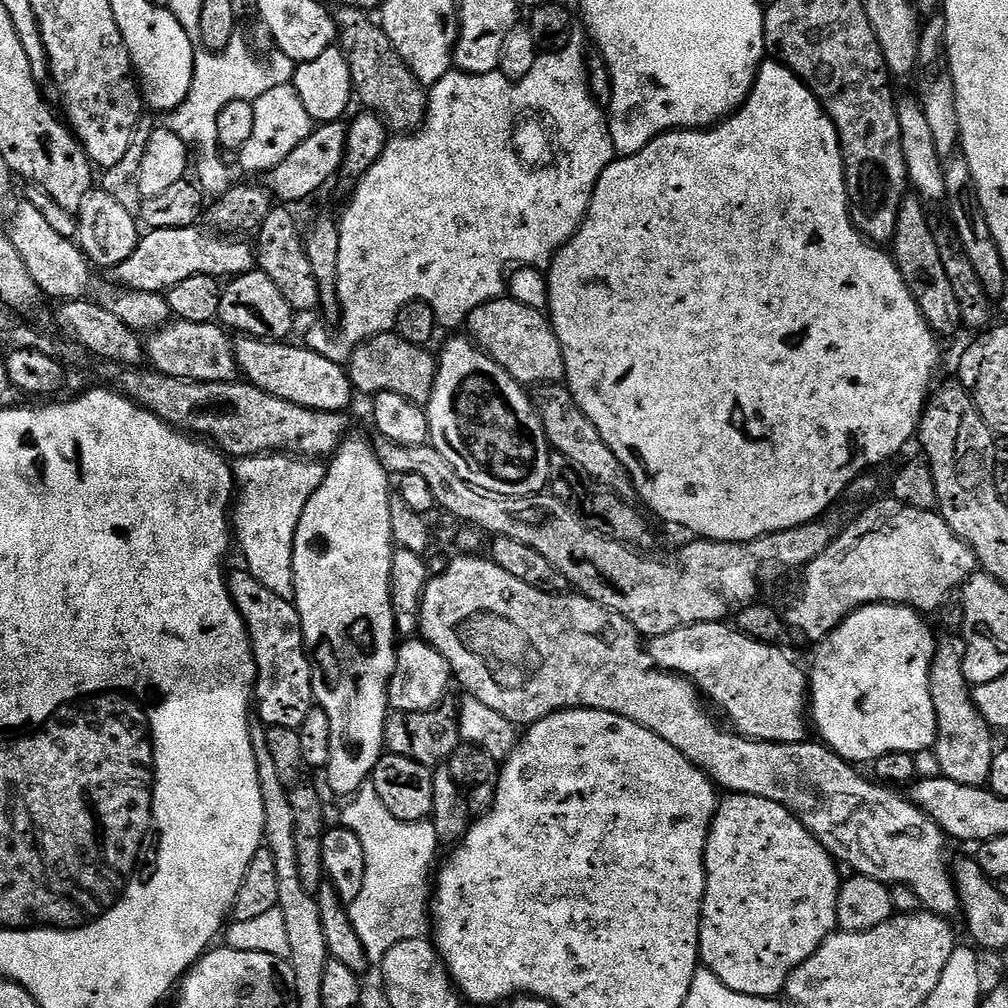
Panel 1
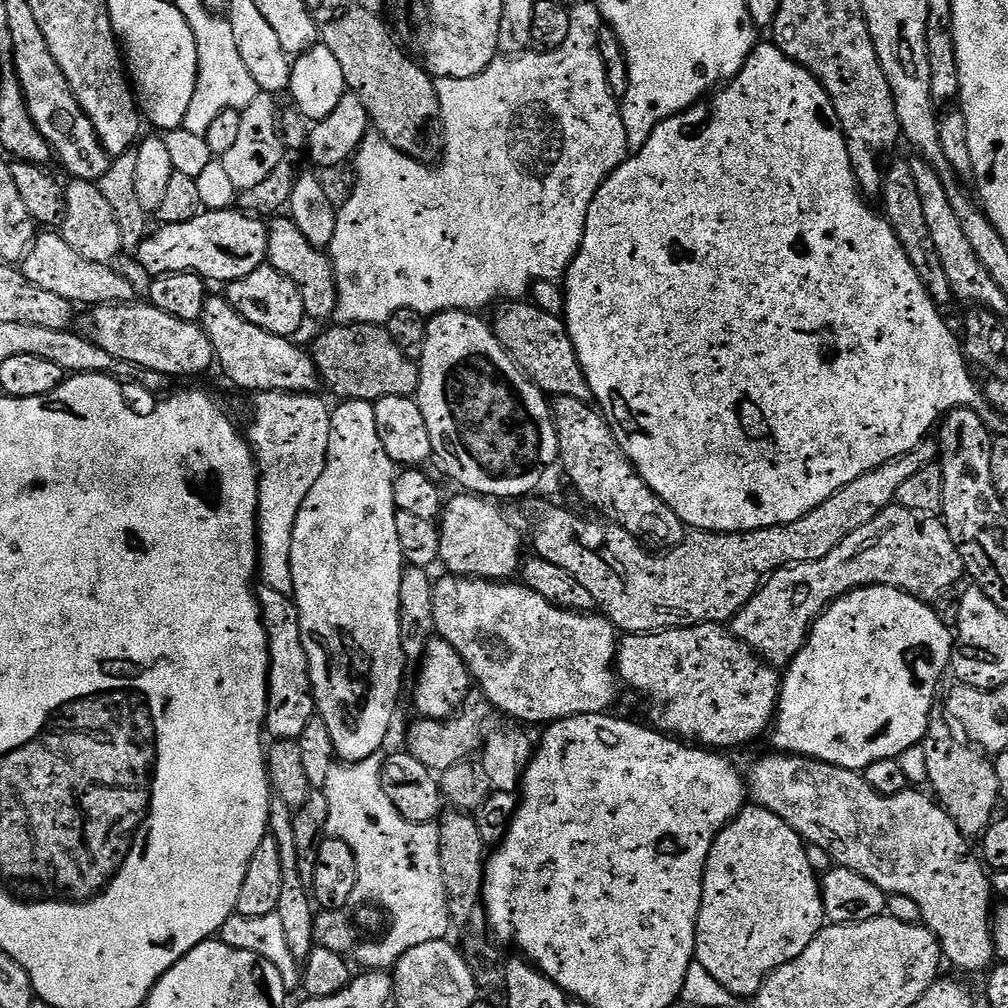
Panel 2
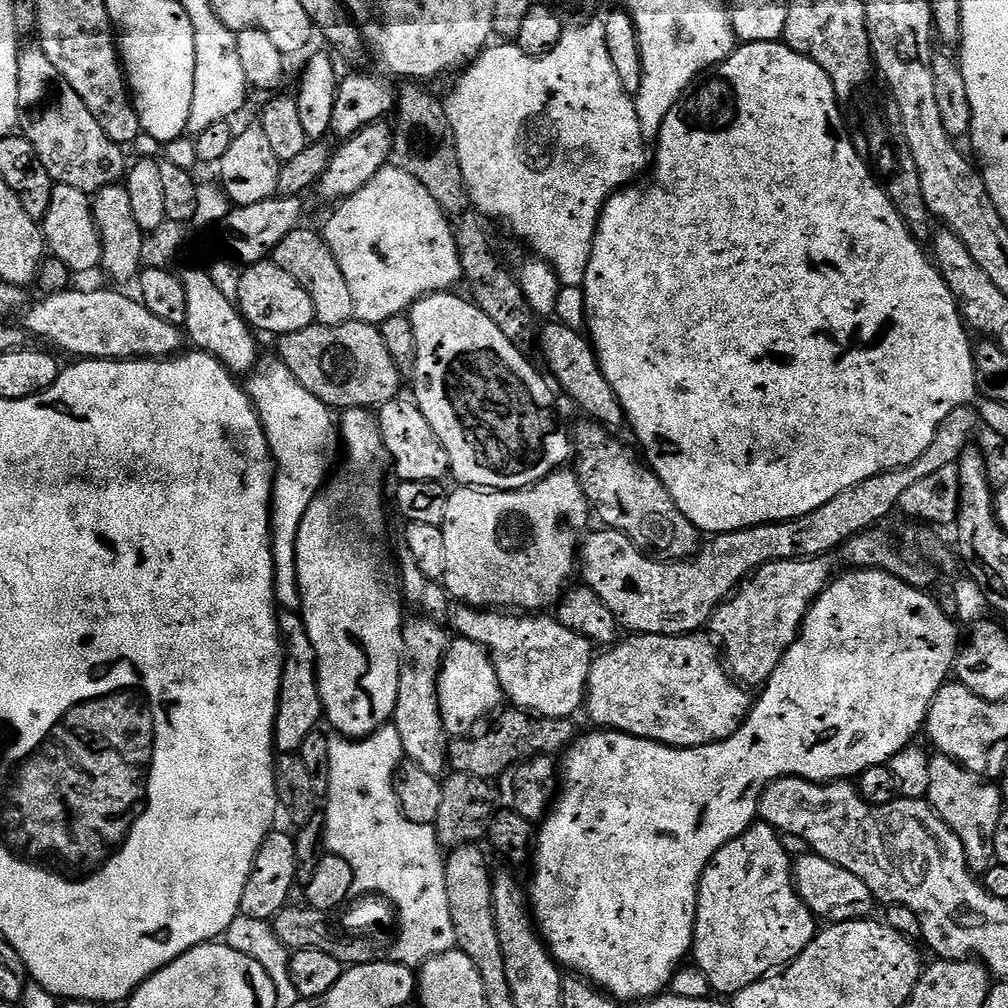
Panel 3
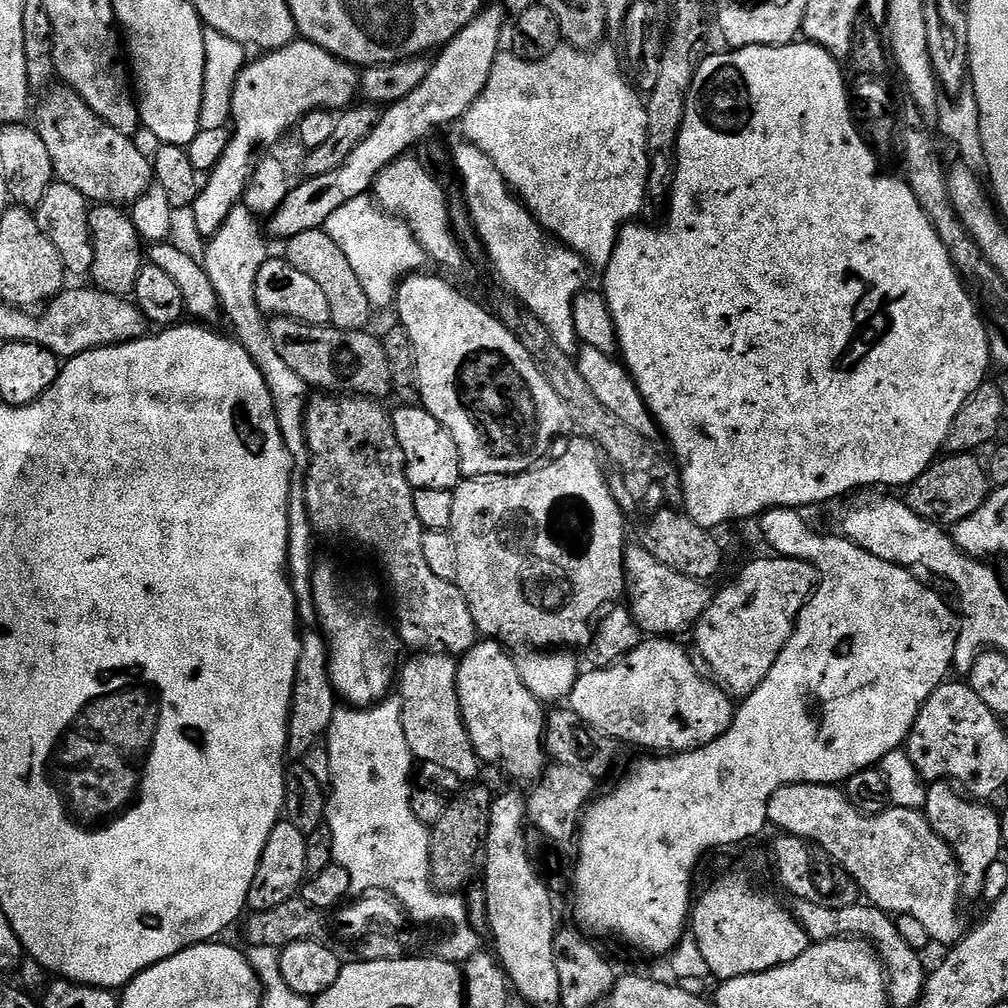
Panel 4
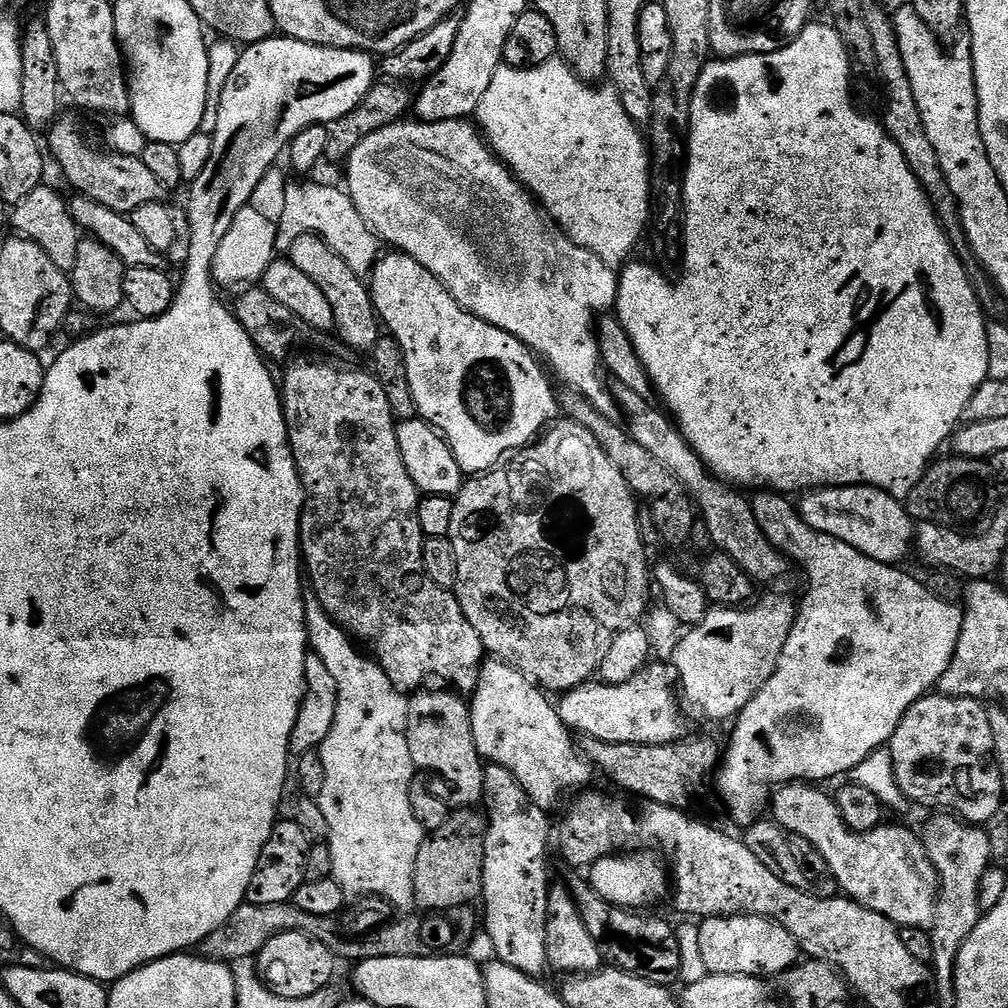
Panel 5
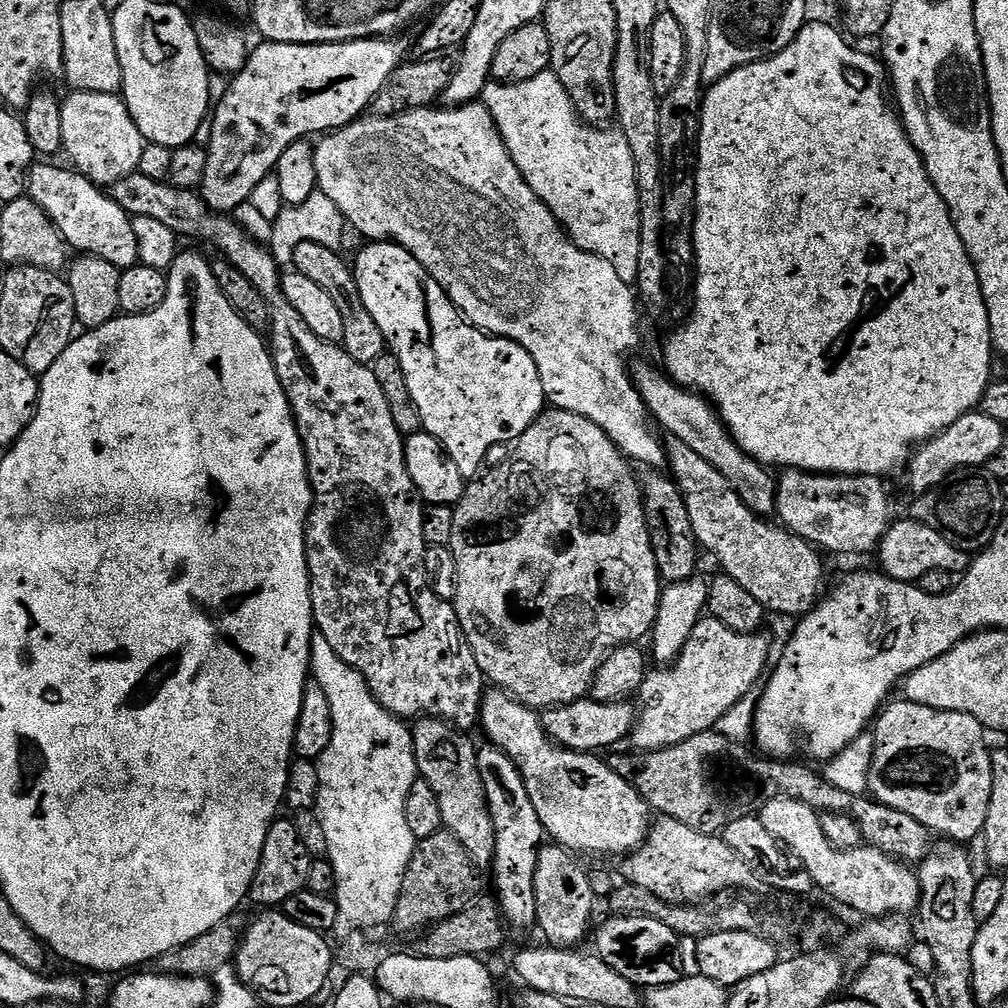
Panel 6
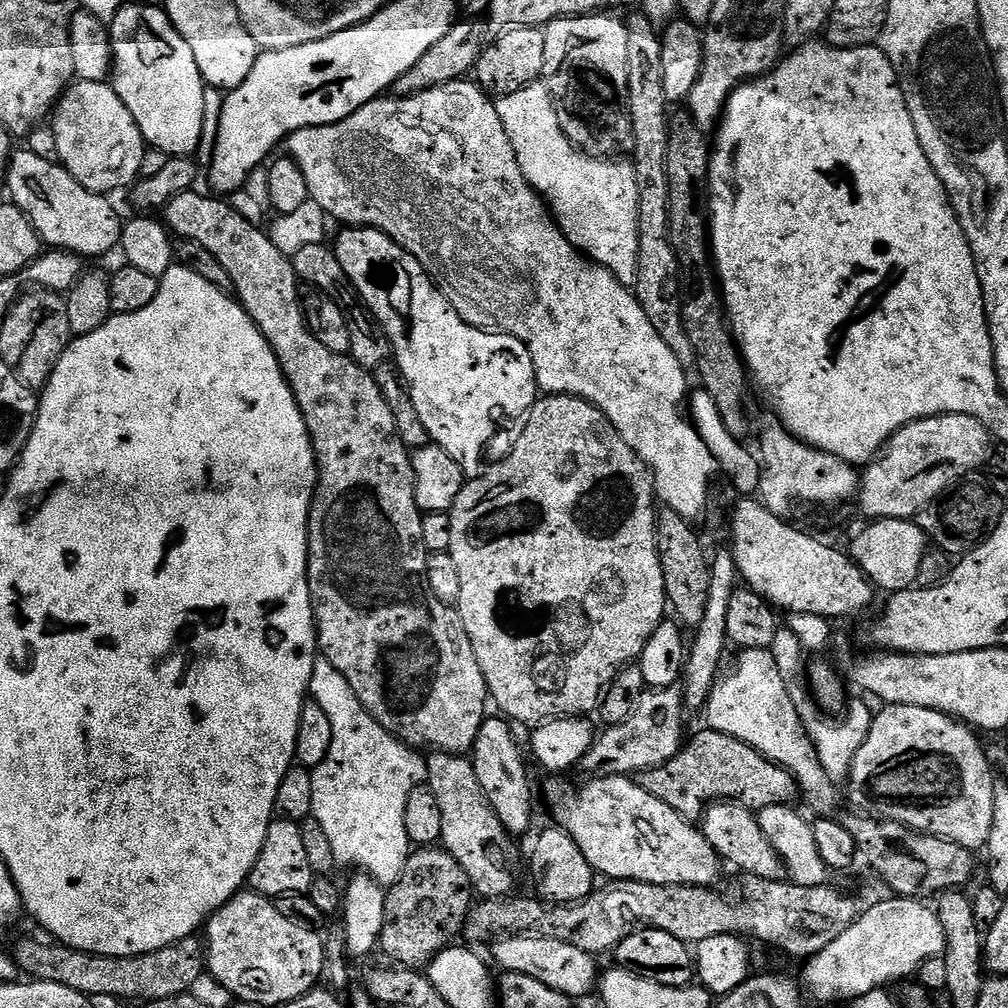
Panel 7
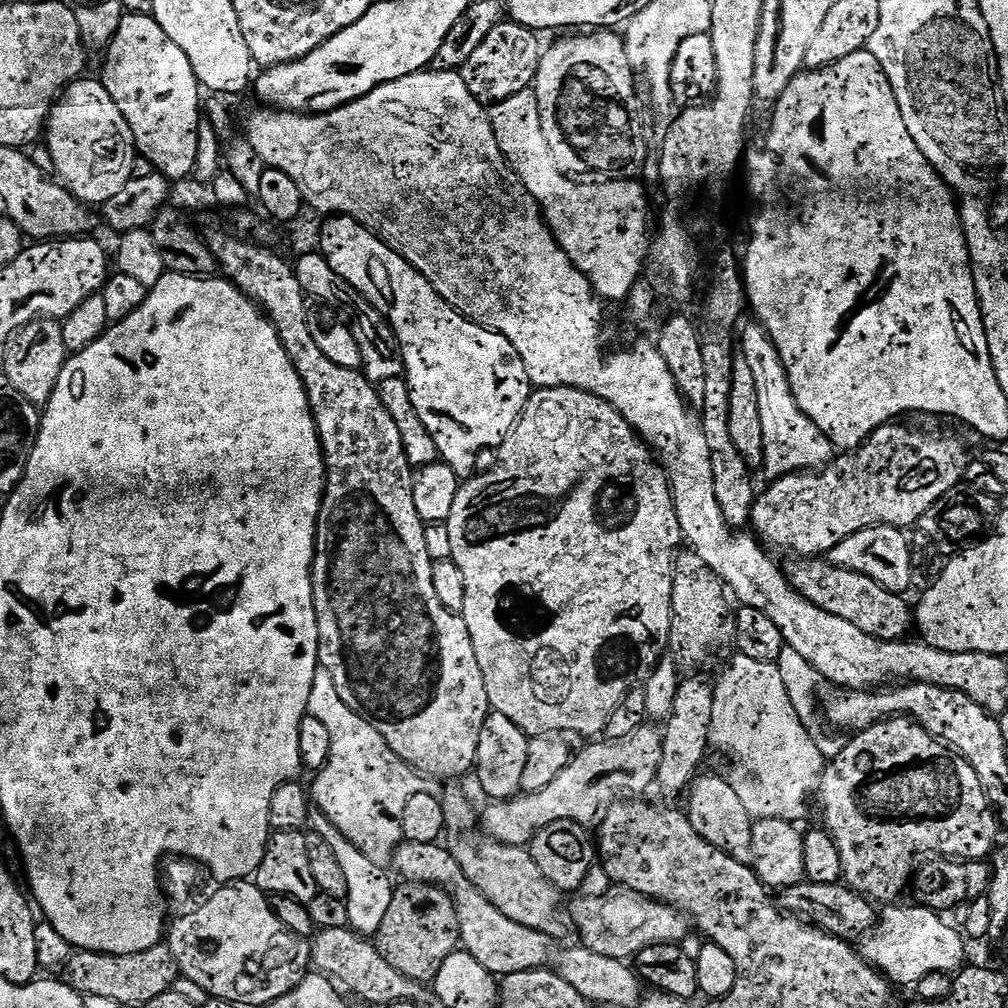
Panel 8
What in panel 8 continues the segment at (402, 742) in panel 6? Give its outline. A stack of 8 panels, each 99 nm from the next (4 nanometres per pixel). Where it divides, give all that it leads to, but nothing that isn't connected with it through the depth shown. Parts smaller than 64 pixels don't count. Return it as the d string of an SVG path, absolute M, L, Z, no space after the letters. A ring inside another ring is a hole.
M326 667L317 668L314 674L308 715L318 718L318 722L330 730L330 758L326 766L315 773L313 780L316 781L310 784L310 795L319 815L338 826L367 858L383 866L391 865L396 849L404 840L402 813L406 810L406 802L410 802L414 794L423 792L440 796L441 781L421 776L402 762L372 722L340 700L338 686Z

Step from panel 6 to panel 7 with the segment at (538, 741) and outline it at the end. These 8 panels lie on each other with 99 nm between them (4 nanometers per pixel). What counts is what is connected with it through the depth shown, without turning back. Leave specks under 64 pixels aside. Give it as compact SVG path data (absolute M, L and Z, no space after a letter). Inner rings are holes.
M602 776L589 779L588 785L576 793L567 788L563 779L548 778L544 784L544 796L552 807L552 816L557 825L568 832L570 838L586 854L593 873L609 876L609 881L636 881L652 883L666 887L671 884L683 884L690 887L711 889L720 880L720 855L710 846L703 831L695 823L686 821L678 810L670 810L666 802L654 798L635 779L626 776Z

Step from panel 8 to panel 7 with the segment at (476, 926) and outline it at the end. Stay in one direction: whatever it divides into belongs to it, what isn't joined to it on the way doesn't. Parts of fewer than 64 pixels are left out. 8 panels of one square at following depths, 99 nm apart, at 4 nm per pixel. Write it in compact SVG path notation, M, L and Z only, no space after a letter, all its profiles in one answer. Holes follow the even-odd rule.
M515 935L497 939L490 949L500 970L538 978L538 982L546 982L550 990L558 990L566 997L584 996L591 988L593 991L597 987L597 957L566 942L551 941L550 938L538 936Z

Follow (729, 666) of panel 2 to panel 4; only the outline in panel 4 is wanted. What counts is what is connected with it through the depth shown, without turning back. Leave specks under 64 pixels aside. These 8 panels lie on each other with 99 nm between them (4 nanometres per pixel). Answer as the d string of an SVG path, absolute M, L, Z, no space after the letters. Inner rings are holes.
M644 638L634 650L630 650L630 654L609 668L581 671L572 692L566 697L567 707L593 733L601 732L612 740L633 744L636 748L649 748L652 751L649 753L652 754L692 752L695 748L714 742L719 736L724 736L732 725L733 701L711 679L703 680L700 677L700 672L696 669L697 661L692 661L687 650L676 643L680 642L672 638Z

